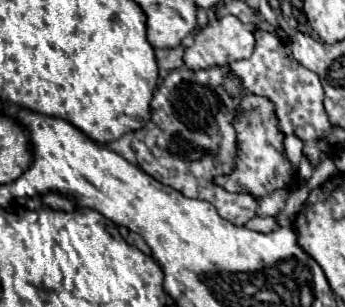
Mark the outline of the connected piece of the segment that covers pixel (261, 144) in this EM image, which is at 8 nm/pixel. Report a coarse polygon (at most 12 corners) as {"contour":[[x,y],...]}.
{"contour":[[234,73],[238,97],[236,165],[214,177],[230,193],[270,195],[294,185],[276,107],[242,93]]}

